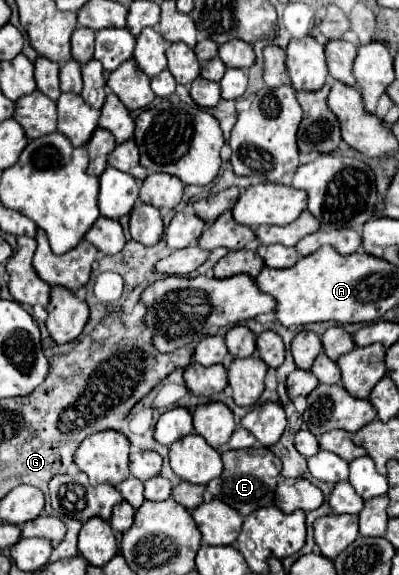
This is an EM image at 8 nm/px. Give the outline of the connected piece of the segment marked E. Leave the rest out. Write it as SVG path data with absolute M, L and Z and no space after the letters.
M256 446L248 450L224 450L220 456L224 462L224 470L216 480L210 480L206 484L206 490L214 498L236 508L242 516L248 516L256 508L274 504L274 490L276 490L280 468L282 468L282 462L280 458L276 458L276 454L272 454L264 446Z

